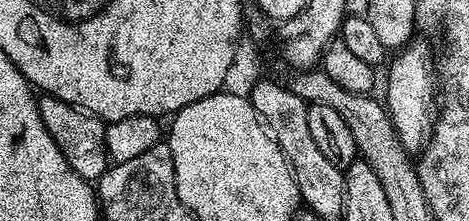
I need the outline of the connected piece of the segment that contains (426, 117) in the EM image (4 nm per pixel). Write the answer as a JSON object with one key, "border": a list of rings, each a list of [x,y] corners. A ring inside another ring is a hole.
{"border":[[[423,41],[406,44],[396,54],[393,62],[390,60],[389,78],[385,81],[385,97],[383,104],[389,110],[389,117],[397,132],[399,143],[410,155],[420,154],[429,136],[433,134],[433,125],[439,112],[435,98],[439,93],[439,78],[435,72],[435,53],[429,50]]]}

